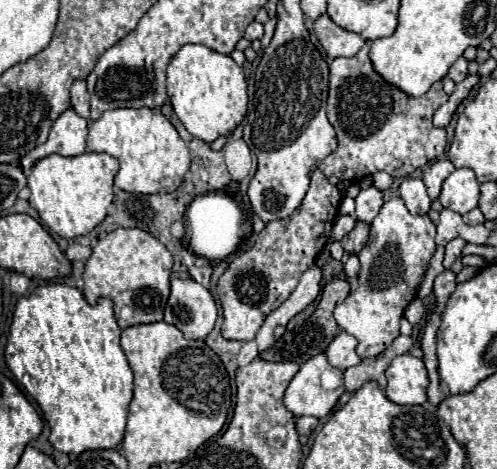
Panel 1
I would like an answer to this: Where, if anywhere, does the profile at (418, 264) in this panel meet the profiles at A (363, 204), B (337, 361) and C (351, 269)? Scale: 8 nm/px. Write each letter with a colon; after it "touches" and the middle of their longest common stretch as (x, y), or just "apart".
A: touches (377, 213)
B: touches (357, 342)
C: touches (359, 264)

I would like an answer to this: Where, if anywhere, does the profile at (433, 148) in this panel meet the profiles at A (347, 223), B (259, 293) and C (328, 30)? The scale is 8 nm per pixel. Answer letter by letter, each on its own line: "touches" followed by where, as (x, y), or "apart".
A: apart
B: touches (322, 172)
C: touches (350, 56)

